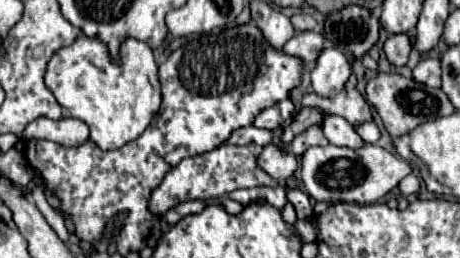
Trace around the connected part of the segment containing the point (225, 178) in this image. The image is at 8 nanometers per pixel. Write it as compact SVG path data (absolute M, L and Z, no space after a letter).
M247 144L247 146L217 146L211 152L191 156L181 160L177 166L173 166L165 180L151 192L149 198L149 212L153 216L163 216L167 210L175 208L177 204L185 200L207 200L213 196L223 196L235 188L255 188L255 186L277 186L279 182L271 176L265 176L265 172L257 170L257 156L261 154L261 146Z

